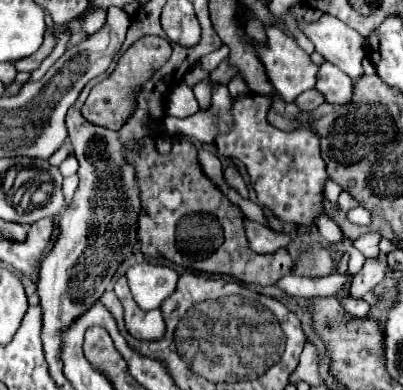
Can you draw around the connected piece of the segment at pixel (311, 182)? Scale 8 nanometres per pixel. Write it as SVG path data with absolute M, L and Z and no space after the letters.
M248 95L236 99L232 107L234 127L228 135L216 139L218 155L238 157L250 175L252 187L258 193L258 201L272 209L272 213L284 221L296 225L308 225L322 211L322 189L326 181L324 161L320 157L320 143L308 129L296 133L284 133L266 121L270 99L260 95Z

